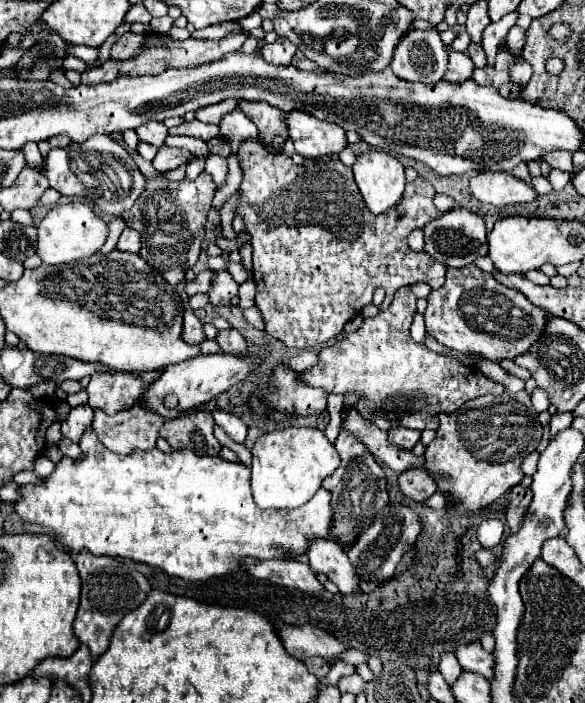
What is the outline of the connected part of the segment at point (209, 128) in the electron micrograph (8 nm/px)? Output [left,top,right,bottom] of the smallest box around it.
[169,119,219,141]

